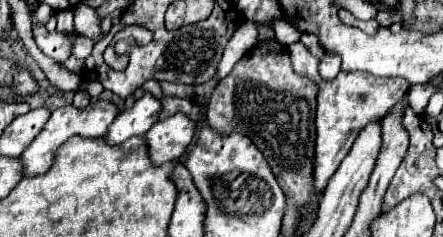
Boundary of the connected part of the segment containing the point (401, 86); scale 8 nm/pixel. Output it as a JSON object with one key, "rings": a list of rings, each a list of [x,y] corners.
{"rings":[[[302,43],[290,45],[288,51],[294,71],[298,75],[312,79],[320,87],[316,111],[316,147],[314,147],[314,187],[316,187],[314,193],[320,197],[322,191],[326,189],[328,179],[334,175],[340,161],[350,151],[358,133],[368,123],[382,121],[396,107],[396,103],[402,101],[402,95],[406,95],[410,83],[406,83],[406,79],[402,77],[374,77],[366,73],[344,73],[344,71],[340,71],[340,75],[334,81],[324,81],[318,75],[314,55],[310,55],[310,51],[302,47]]]}

